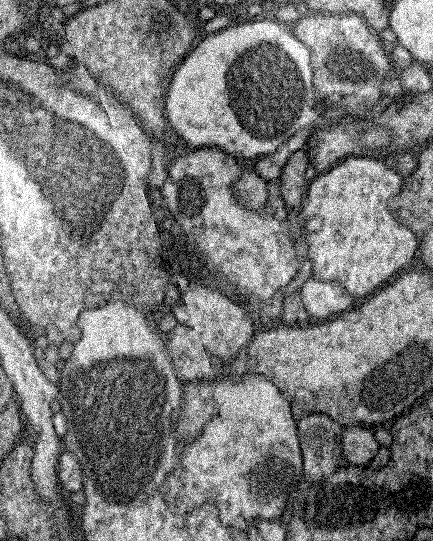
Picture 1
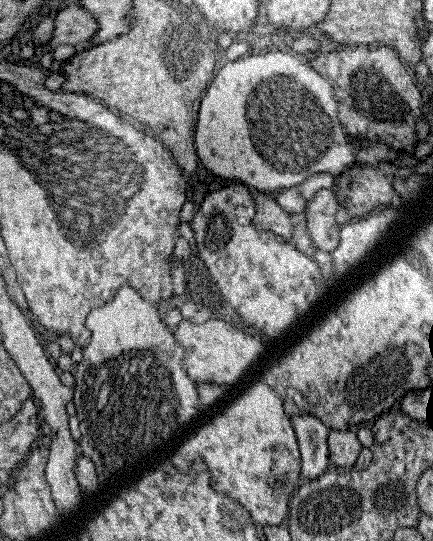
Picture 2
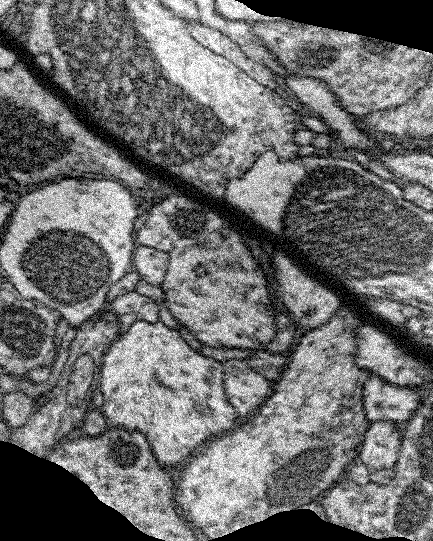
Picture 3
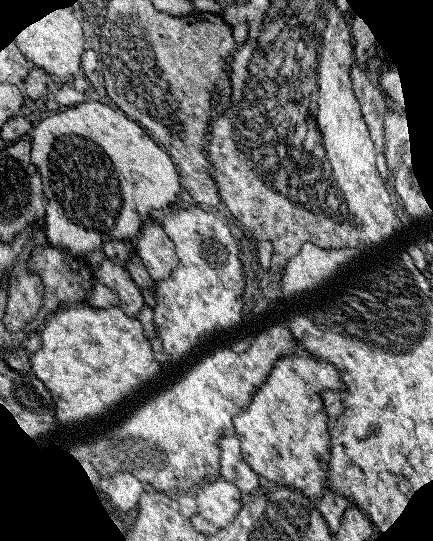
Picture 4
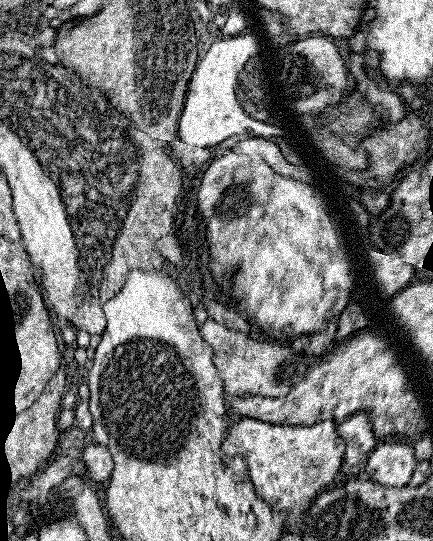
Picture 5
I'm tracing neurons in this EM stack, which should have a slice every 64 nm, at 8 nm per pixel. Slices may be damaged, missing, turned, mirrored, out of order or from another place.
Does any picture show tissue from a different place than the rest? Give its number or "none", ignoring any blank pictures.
none

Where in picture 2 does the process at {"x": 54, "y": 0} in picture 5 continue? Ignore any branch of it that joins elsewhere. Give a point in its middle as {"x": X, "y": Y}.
{"x": 74, "y": 25}

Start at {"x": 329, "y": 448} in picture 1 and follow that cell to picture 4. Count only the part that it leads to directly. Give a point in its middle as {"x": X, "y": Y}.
{"x": 234, "y": 468}

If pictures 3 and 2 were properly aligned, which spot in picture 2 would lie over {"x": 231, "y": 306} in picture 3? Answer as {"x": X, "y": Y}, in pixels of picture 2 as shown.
{"x": 284, "y": 308}

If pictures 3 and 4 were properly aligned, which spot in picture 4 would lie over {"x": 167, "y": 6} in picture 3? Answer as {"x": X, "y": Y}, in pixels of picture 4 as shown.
{"x": 351, "y": 50}

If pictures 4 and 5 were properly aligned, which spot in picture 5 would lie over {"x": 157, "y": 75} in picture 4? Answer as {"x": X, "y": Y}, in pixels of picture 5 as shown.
{"x": 149, "y": 53}

